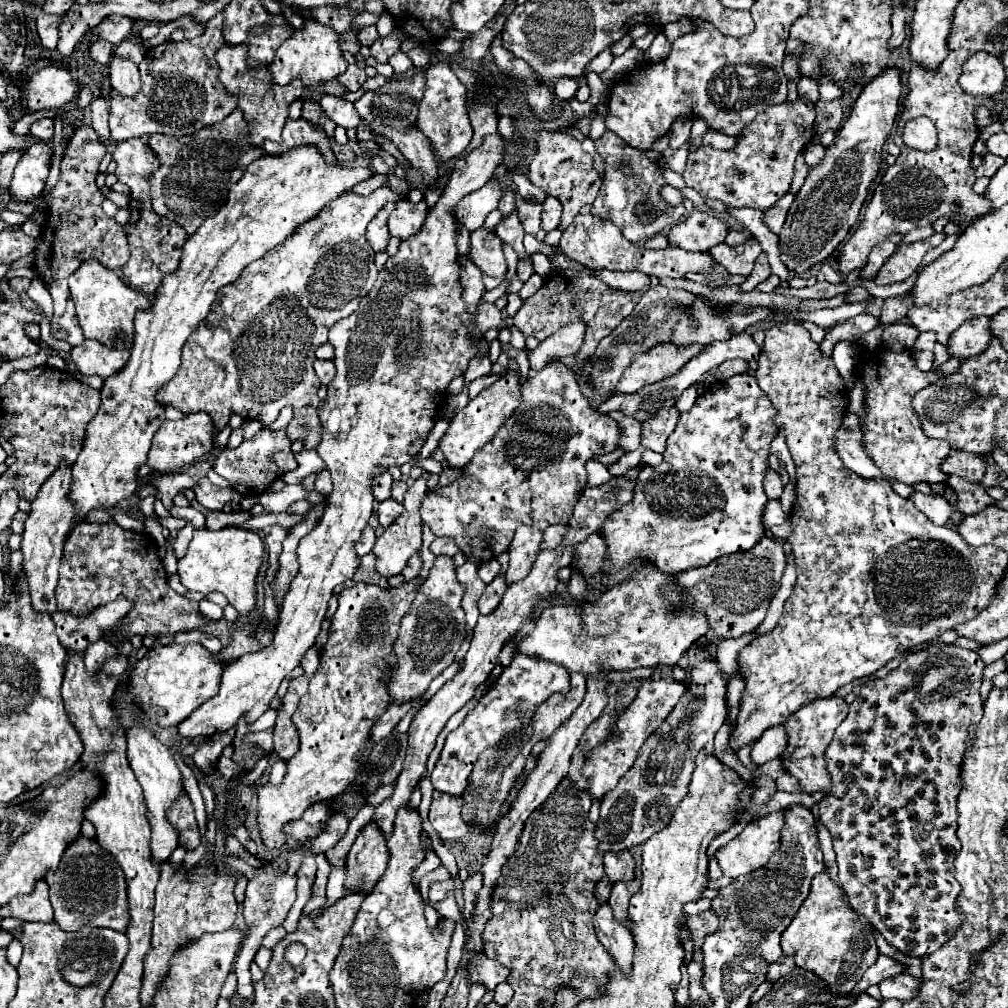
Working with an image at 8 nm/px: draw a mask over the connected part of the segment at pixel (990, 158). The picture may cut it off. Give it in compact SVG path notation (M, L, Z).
M985 154L985 156L983 156L983 164L975 170L975 174L977 174L977 176L987 176L987 178L991 178L1003 164L1005 164L1003 158L993 156L993 154Z

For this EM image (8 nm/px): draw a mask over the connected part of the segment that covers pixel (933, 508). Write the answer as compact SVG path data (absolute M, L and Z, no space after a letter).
M915 492L909 500L937 526L947 526L949 518L953 514L951 504L941 496L925 496L921 492Z

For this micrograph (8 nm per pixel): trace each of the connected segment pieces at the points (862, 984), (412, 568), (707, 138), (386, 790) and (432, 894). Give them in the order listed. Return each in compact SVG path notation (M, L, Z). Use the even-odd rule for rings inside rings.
M881 954L881 956L877 958L877 962L863 974L863 978L859 980L859 984L853 988L853 992L851 992L847 998L853 998L853 996L857 996L857 994L863 994L863 992L867 992L869 986L879 984L879 982L883 982L885 978L897 976L897 974L901 974L903 970L905 970L905 964L901 964L901 962L897 962L897 960L893 960L893 958Z
M419 552L409 560L409 564L405 566L405 570L401 572L403 574L403 578L409 582L409 580L413 580L419 572L421 572L421 568L423 568L423 560L421 560L421 556L419 556Z
M707 130L707 134L703 136L701 140L701 146L703 148L721 148L721 150L729 150L737 144L735 138L729 138L725 136L723 132L717 132L717 130Z
M394 781L392 784L380 786L375 794L371 794L369 796L368 804L377 806L381 804L386 798L390 797L394 791L396 782Z
M451 876L449 880L443 880L443 882L433 882L431 888L429 888L429 902L441 902L447 898L449 892L455 892L455 878Z

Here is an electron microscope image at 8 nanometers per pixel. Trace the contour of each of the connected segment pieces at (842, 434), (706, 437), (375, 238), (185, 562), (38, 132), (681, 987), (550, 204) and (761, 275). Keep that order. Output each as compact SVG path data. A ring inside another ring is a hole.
M843 426L837 434L837 452L841 456L841 460L859 476L863 478L879 478L883 476L883 472L879 472L879 466L873 464L873 460L867 456L863 444L861 444L861 436L863 432L857 426Z
M737 374L711 384L705 394L697 398L693 408L681 414L677 428L667 438L667 448L663 452L665 462L659 466L641 466L633 500L611 514L599 530L605 538L611 564L621 568L635 556L641 556L649 558L663 572L679 574L687 568L707 566L719 556L751 550L765 538L763 510L769 500L763 492L763 479L769 468L770 444L777 436L772 421L776 412L753 376Z
M387 202L379 214L369 222L369 228L367 228L367 240L371 244L371 248L375 252L385 252L387 248L387 242L389 242L389 230L387 230L387 218L389 214L395 210L395 202Z
M227 526L223 530L195 530L193 540L189 542L185 558L179 560L179 576L181 584L191 592L209 594L213 590L227 596L229 604L241 614L251 616L257 606L257 574L261 570L265 556L265 544L257 532Z
M43 118L43 120L37 120L33 126L31 126L31 134L41 138L41 140L53 140L53 128L55 128L55 120L53 118Z
M682 964L682 979L675 989L675 1000L677 1005L685 1006L685 1002L689 1002L689 975L686 965Z
M545 198L543 202L543 214L541 214L541 228L545 232L551 232L559 226L559 220L561 220L561 204L559 200L555 198Z
M755 260L755 268L753 268L753 272L749 274L749 280L743 282L740 287L744 292L751 292L759 282L767 280L771 274L773 274L773 272L771 272L771 266L769 266L767 260Z

